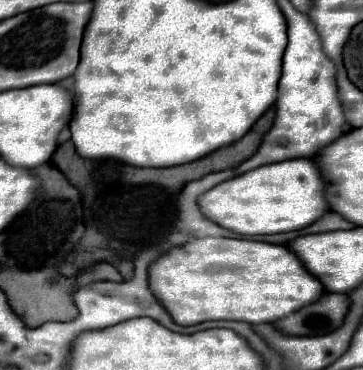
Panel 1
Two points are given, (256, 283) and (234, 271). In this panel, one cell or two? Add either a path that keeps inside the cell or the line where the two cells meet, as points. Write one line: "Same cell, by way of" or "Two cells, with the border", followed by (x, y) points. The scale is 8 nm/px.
Same cell, by way of (255, 280)

